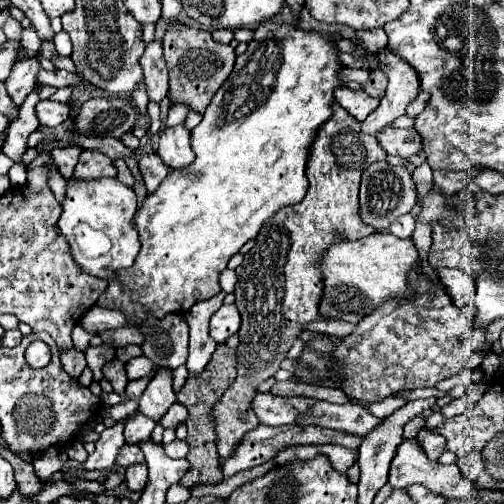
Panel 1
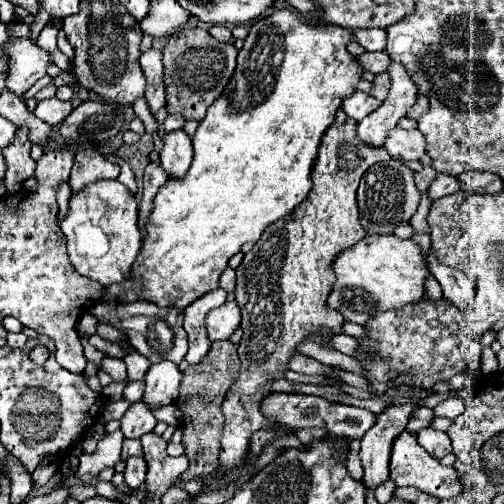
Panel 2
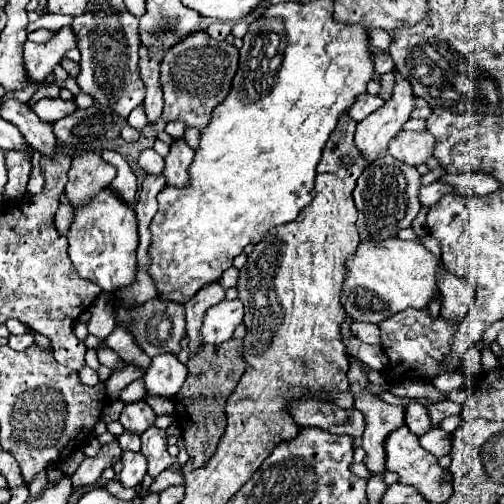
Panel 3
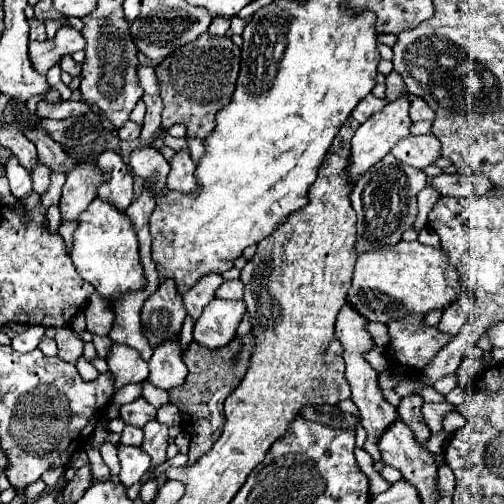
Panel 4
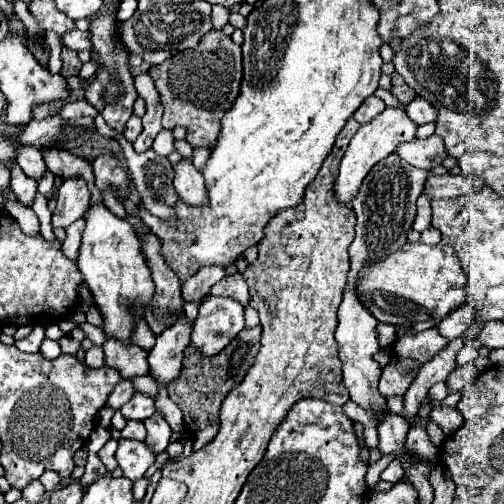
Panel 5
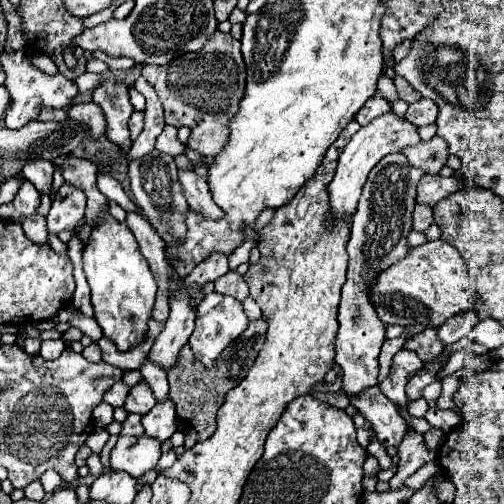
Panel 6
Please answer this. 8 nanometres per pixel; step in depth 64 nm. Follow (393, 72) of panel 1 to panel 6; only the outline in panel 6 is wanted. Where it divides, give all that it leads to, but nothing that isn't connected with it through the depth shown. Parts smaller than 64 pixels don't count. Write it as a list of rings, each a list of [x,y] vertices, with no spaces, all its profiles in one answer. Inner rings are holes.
[[[386,112],[380,118],[372,120],[368,126],[362,126],[352,140],[348,142],[348,146],[344,148],[344,152],[338,158],[338,168],[334,174],[334,180],[328,186],[328,194],[330,194],[330,206],[332,206],[332,214],[334,218],[348,218],[354,214],[356,210],[356,200],[360,198],[364,180],[368,178],[368,172],[390,152],[400,152],[404,146],[412,146],[418,144],[420,136],[416,126],[412,126],[406,118],[396,116],[394,112]]]

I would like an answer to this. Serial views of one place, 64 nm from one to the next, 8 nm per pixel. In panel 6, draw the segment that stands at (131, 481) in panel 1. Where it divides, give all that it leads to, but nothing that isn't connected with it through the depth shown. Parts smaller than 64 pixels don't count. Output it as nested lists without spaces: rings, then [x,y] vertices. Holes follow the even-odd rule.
[[[120,436],[116,448],[110,454],[112,470],[124,470],[132,478],[140,478],[148,470],[156,468],[160,460],[160,442],[152,438]]]

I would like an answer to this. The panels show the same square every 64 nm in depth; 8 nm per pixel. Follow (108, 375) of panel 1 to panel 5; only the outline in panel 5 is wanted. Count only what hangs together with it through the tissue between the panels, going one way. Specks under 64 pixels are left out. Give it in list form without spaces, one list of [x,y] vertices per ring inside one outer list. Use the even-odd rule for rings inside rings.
[[[84,322],[82,326],[80,326],[84,332],[86,332],[86,336],[96,344],[96,346],[102,346],[106,340],[108,340],[108,336],[102,332],[102,328],[96,328],[96,326],[90,326],[88,322]]]

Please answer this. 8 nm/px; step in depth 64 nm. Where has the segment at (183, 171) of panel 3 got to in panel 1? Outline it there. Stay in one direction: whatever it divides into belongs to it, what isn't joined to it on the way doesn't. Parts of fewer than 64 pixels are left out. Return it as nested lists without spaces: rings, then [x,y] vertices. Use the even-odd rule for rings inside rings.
[[[184,124],[164,128],[158,142],[158,156],[172,168],[184,168],[194,160],[194,152],[190,148],[190,130]]]

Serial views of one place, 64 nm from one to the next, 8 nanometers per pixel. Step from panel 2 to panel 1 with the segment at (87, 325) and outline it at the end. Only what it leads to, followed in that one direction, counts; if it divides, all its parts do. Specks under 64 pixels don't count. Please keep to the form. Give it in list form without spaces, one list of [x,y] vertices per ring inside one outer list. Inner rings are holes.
[[[74,326],[74,330],[72,330],[72,342],[76,344],[76,350],[80,348],[80,352],[86,352],[86,348],[90,346],[90,338],[92,338],[92,334],[88,334],[82,326]]]

